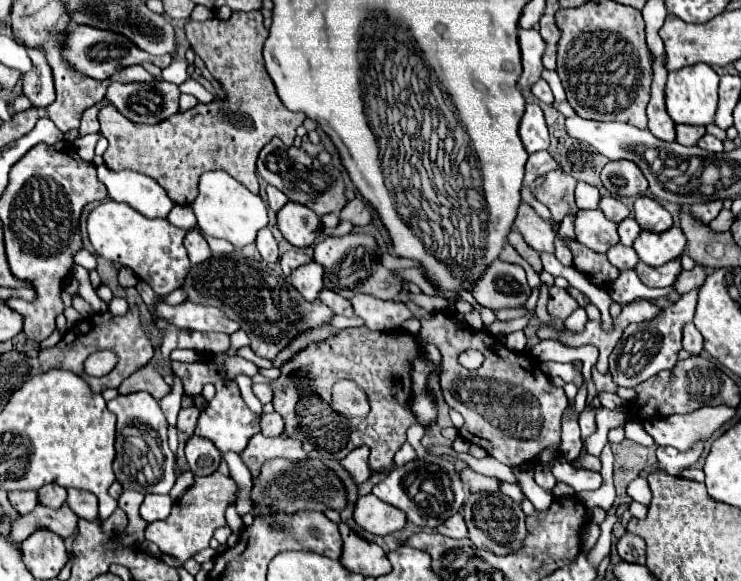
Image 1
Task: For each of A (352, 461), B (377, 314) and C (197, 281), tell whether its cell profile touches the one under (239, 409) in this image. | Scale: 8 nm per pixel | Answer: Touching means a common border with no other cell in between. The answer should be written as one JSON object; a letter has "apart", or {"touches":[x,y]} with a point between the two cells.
{"A":"apart","B":"apart","C":"apart"}

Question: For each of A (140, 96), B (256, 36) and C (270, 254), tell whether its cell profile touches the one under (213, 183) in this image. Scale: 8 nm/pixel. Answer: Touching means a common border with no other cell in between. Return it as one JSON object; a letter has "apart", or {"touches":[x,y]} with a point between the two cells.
{"A":"apart","B":{"touches":[229,175]},"C":{"touches":[257,234]}}

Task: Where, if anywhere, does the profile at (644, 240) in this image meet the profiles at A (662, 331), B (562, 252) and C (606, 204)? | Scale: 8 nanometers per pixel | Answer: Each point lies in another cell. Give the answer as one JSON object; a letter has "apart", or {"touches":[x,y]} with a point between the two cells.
{"A":"apart","B":"apart","C":"apart"}

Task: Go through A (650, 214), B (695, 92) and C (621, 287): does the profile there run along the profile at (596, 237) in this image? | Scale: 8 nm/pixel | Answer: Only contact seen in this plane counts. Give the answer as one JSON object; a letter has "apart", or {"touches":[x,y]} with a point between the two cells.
{"A":"apart","B":"apart","C":"apart"}

